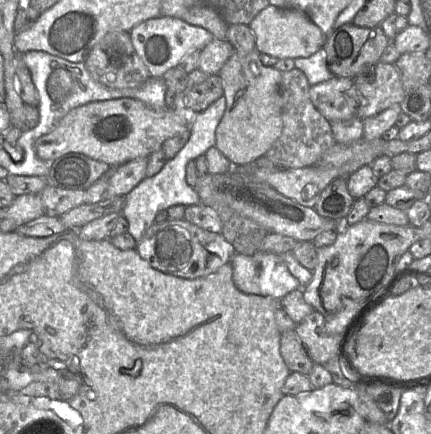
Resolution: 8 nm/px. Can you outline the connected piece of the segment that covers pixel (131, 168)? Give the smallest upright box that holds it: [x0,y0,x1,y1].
[108,157,148,197]

